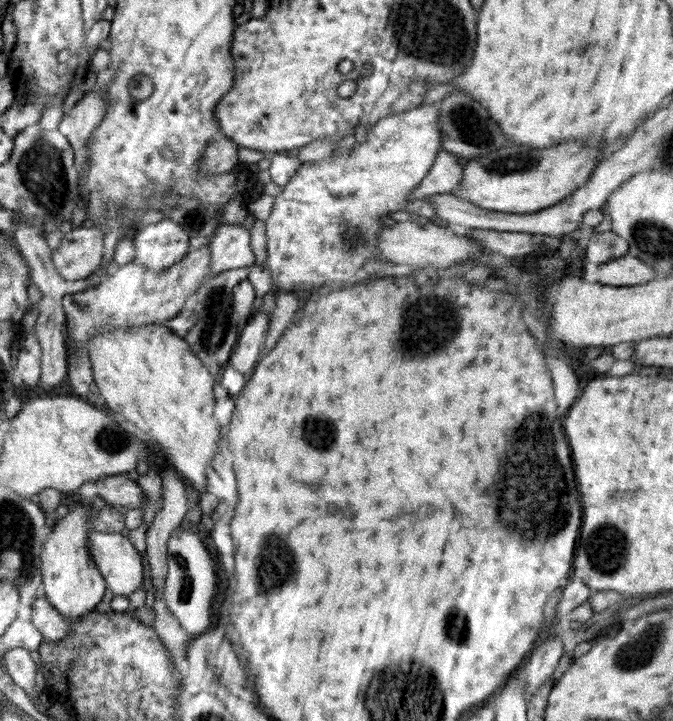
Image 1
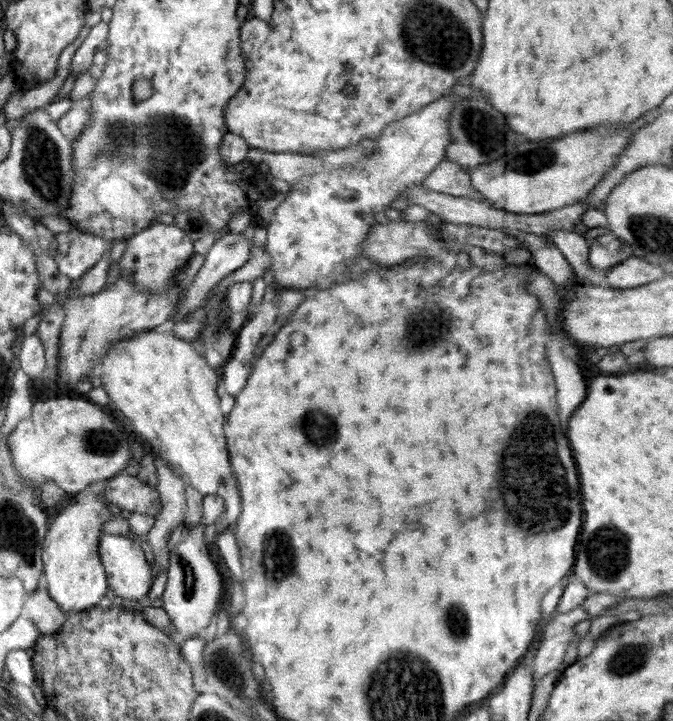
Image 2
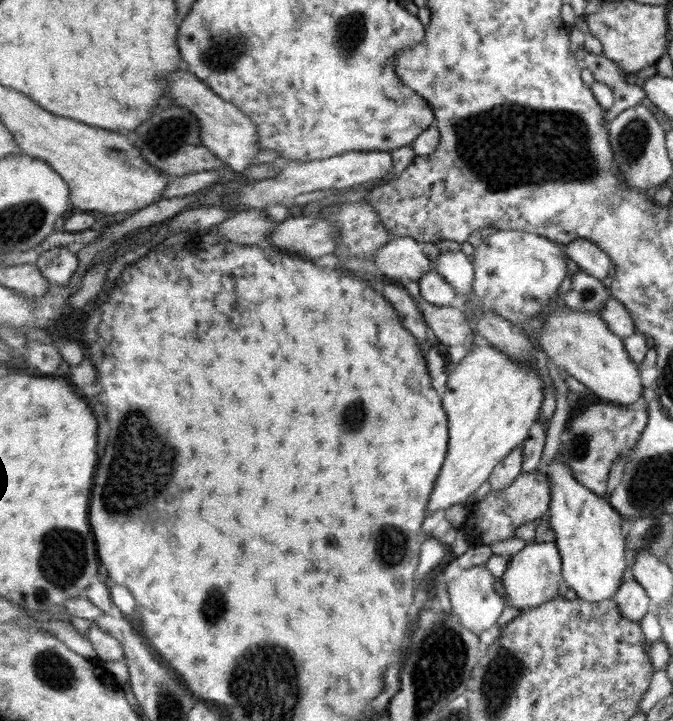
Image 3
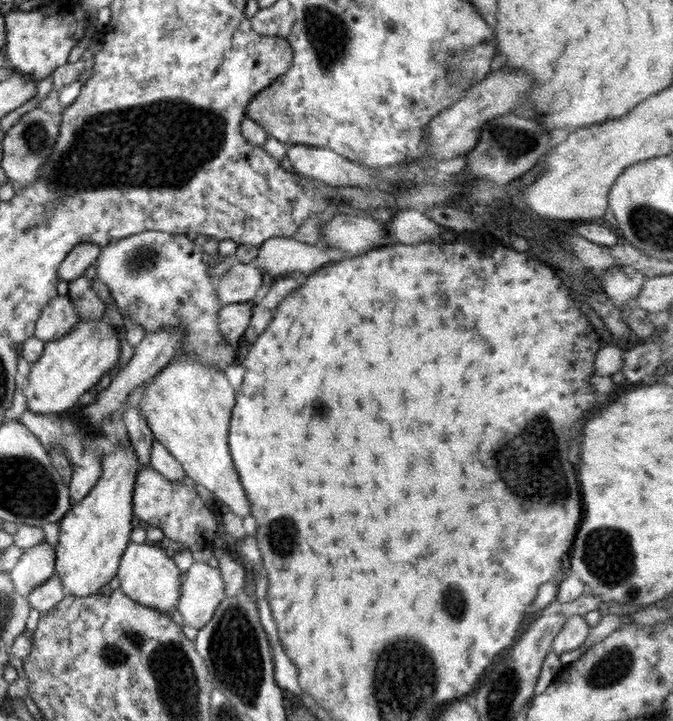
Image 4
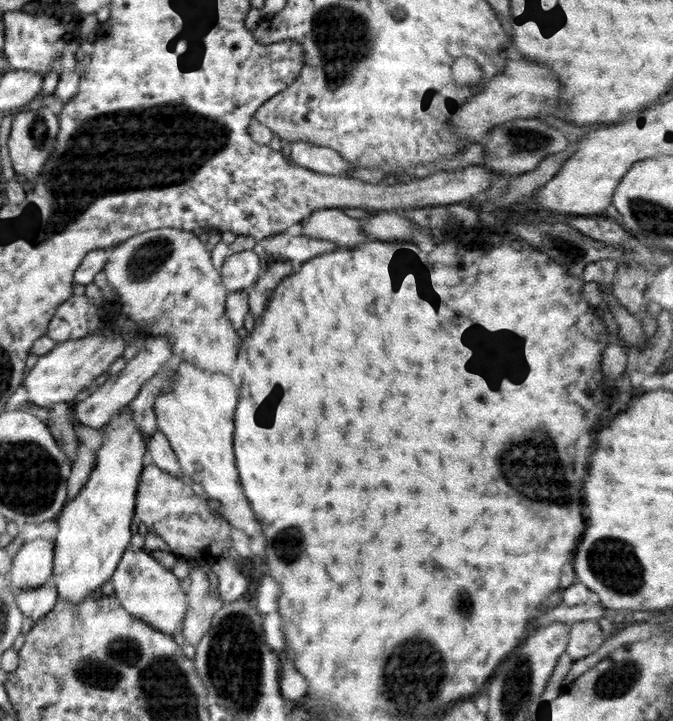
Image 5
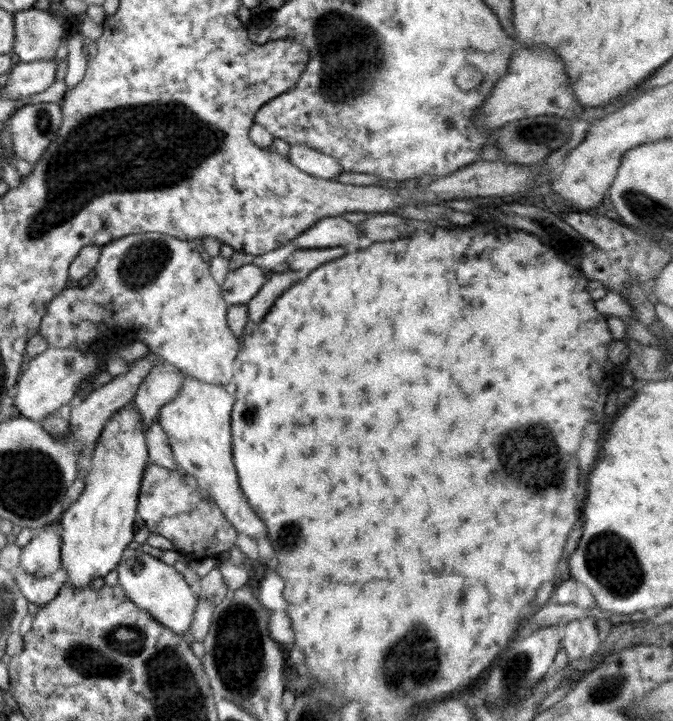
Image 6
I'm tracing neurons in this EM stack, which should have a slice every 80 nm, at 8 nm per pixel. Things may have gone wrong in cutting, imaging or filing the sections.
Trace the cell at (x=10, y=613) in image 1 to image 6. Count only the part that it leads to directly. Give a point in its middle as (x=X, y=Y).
(x=42, y=557)

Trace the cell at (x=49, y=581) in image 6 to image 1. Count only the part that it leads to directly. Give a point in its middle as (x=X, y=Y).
(x=53, y=627)

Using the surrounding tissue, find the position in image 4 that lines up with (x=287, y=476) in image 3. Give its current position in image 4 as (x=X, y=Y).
(x=383, y=477)

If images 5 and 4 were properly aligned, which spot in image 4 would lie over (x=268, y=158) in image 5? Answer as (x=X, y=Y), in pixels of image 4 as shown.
(x=268, y=160)

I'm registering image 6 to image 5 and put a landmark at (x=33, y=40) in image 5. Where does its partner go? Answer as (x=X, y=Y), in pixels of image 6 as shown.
(x=39, y=35)

